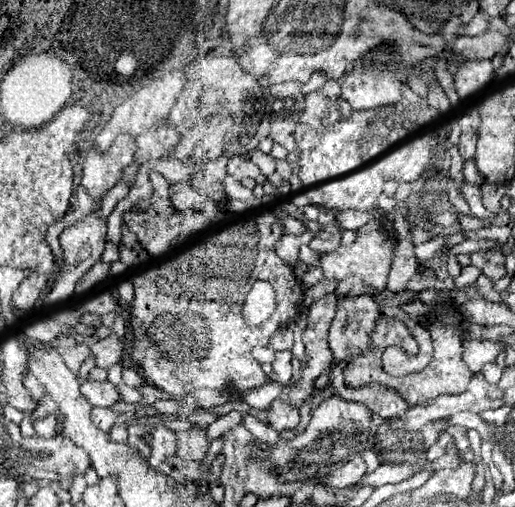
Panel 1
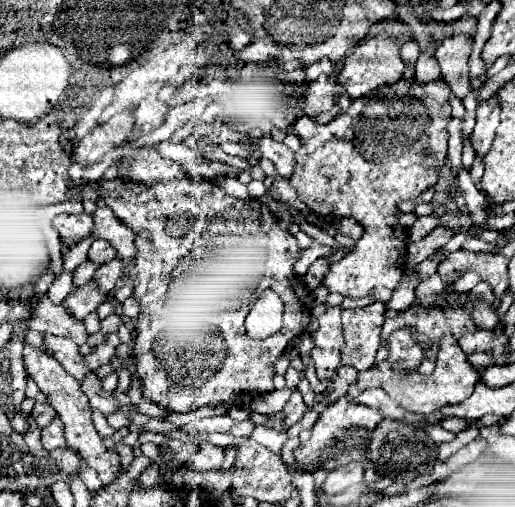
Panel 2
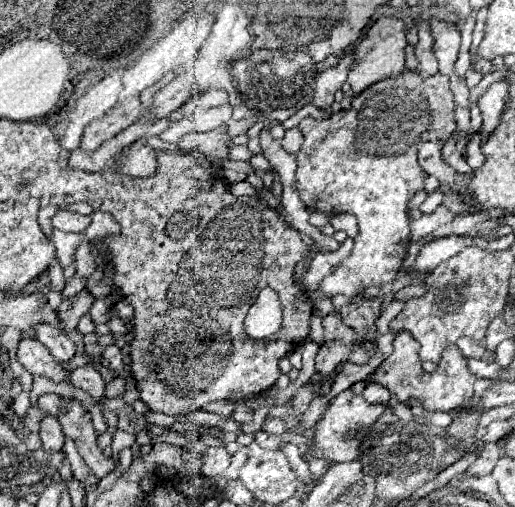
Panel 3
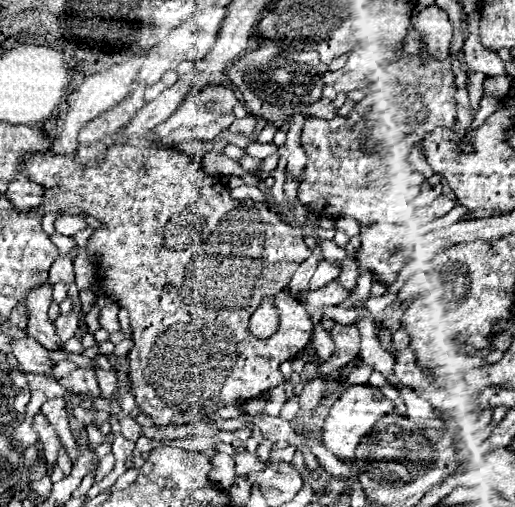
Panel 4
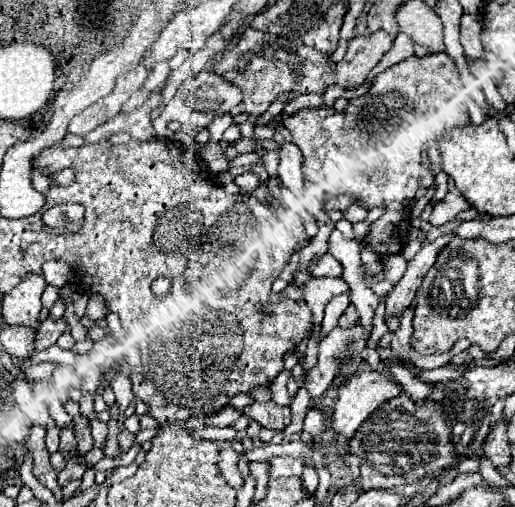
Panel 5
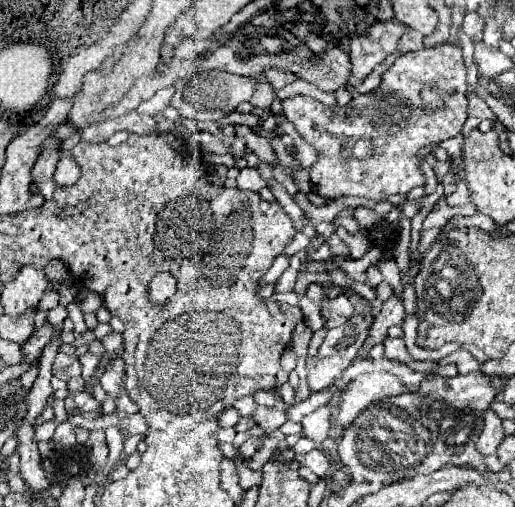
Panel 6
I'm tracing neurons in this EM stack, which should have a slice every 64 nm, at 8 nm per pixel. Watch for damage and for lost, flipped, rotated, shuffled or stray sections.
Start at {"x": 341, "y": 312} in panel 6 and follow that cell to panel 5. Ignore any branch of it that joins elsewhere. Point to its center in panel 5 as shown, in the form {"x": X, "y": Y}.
{"x": 350, "y": 318}

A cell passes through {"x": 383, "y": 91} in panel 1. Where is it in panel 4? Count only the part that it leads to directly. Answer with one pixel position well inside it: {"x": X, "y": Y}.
{"x": 387, "y": 23}

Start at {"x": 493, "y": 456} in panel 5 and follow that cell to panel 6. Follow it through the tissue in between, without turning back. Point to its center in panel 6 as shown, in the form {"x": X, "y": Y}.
{"x": 490, "y": 439}

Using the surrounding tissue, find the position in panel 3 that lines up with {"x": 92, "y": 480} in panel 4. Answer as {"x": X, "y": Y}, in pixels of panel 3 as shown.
{"x": 90, "y": 474}

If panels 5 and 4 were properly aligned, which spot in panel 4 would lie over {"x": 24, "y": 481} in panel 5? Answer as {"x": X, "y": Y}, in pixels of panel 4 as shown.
{"x": 22, "y": 490}

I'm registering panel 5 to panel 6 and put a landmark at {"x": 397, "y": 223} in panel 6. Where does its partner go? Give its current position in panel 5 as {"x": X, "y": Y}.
{"x": 401, "y": 220}

